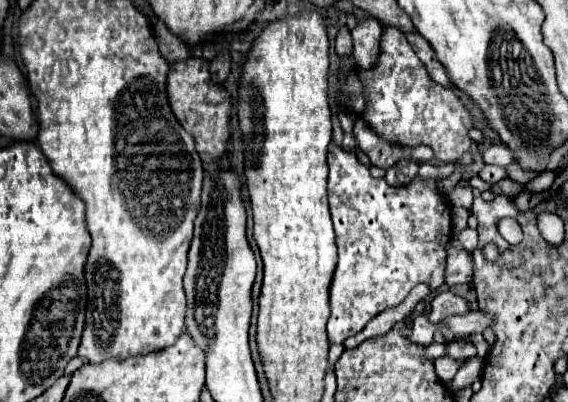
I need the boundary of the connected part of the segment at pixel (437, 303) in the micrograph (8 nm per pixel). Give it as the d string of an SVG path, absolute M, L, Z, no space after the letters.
M441 292L433 298L431 302L431 314L429 314L429 322L437 324L439 318L449 318L449 316L457 316L457 314L467 314L467 302L461 296L455 296L453 292Z

